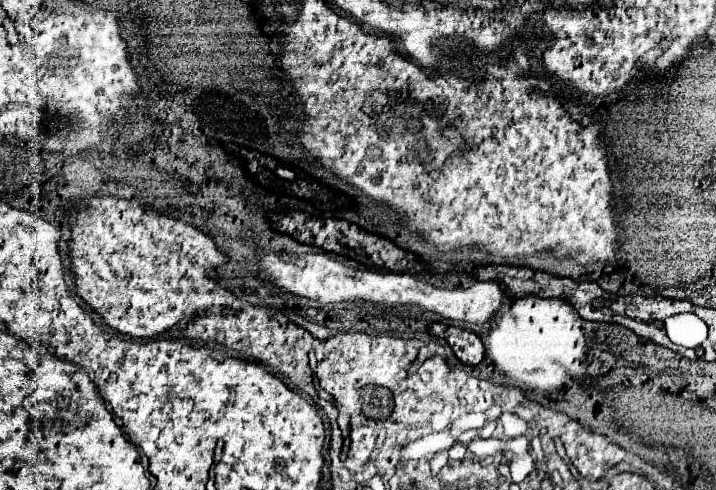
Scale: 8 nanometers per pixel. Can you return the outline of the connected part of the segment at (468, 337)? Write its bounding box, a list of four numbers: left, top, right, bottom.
[450,328,484,366]

